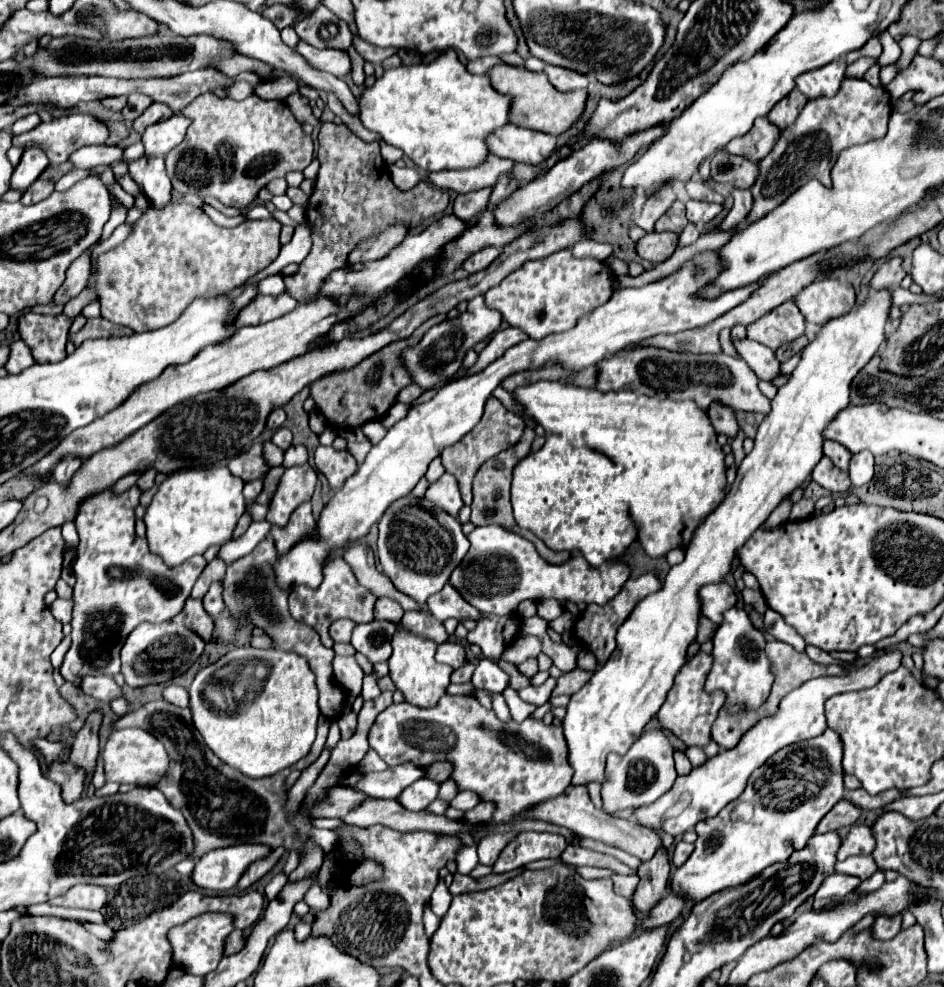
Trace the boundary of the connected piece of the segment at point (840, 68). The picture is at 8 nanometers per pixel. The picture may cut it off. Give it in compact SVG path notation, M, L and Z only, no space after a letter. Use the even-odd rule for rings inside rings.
M832 62L816 72L806 72L804 76L796 78L796 88L808 98L820 96L836 96L840 84L846 76L846 62Z

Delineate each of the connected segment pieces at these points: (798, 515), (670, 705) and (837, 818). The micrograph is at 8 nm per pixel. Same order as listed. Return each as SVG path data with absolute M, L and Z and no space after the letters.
M800 498L798 502L793 504L791 509L791 518L796 518L796 520L789 521L804 520L804 518L808 518L812 514L814 514L814 502L808 500L808 498Z
M698 652L692 660L688 660L684 664L684 668L680 670L680 674L674 680L672 690L668 692L668 700L662 704L658 718L660 724L668 730L672 730L678 738L684 740L686 746L704 746L710 740L710 728L716 720L718 710L724 704L724 694L716 692L716 694L706 694L704 692L704 680L710 672L712 666L712 656Z
M842 800L840 804L836 804L836 808L832 808L822 822L819 822L816 833L826 833L829 831L837 831L842 826L852 826L858 818L860 818L862 810L856 808L856 804L848 804L846 800Z

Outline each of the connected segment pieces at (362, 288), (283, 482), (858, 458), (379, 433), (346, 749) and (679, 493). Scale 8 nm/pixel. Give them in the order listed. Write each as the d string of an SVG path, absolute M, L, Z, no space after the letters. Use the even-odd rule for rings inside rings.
M454 214L450 216L442 216L440 220L432 222L426 230L422 230L420 234L408 234L404 238L404 242L400 246L396 246L386 258L370 262L370 264L354 264L354 266L344 266L338 268L336 272L328 274L328 280L324 280L324 284L320 286L320 292L312 298L332 298L336 304L344 306L348 304L348 300L352 296L366 296L366 294L380 294L384 292L384 288L392 288L398 280L402 280L416 264L420 264L426 256L436 254L448 240L454 240L456 236L460 236L466 230L466 224L456 218Z
M310 464L288 468L280 478L280 484L270 502L266 520L270 524L284 526L288 522L288 516L294 512L294 508L312 498L316 480L318 480L318 472Z
M862 450L850 460L850 480L854 486L864 486L874 478L874 456L868 450Z
M370 420L368 424L364 424L364 426L362 426L362 432L366 434L366 438L368 438L372 444L378 444L378 442L384 438L384 434L386 434L386 430L382 428L382 424L380 424L378 420Z
M382 692L378 698L364 702L358 714L358 728L354 736L348 740L338 740L328 764L324 766L316 782L308 788L304 800L300 802L294 814L288 814L286 810L286 802L288 802L286 776L290 774L290 768L286 768L284 772L278 772L276 776L268 776L264 780L252 780L240 774L236 768L224 764L222 760L218 760L218 756L212 750L206 748L204 738L200 736L200 732L196 732L192 724L190 708L178 708L166 700L154 700L122 716L114 726L116 728L130 728L130 726L144 728L168 748L168 754L172 760L168 768L168 776L160 784L156 784L156 788L164 792L164 796L174 808L180 808L184 812L184 818L188 820L194 832L194 844L196 844L194 856L204 856L210 850L244 844L244 842L268 844L272 848L282 846L286 850L296 850L300 854L300 864L288 878L288 880L300 880L312 874L316 868L320 868L324 860L322 846L318 846L308 836L308 832L314 830L312 816L310 816L312 804L324 800L330 788L338 786L346 774L356 770L356 766L360 764L360 760L366 756L370 748L368 746L370 724L390 704L392 704L392 692ZM296 818L302 822L294 822Z
M542 380L542 382L536 382L536 384L530 384L526 388L518 388L514 392L516 400L524 404L526 408L526 414L532 416L546 432L552 432L552 434L564 434L570 438L572 444L576 446L588 446L604 456L608 456L618 468L620 468L620 480L622 480L622 500L626 502L628 506L628 512L630 512L630 518L638 530L638 542L642 544L644 552L650 556L650 558L662 558L666 556L670 550L674 548L680 548L684 544L684 538L686 534L690 534L690 540L692 540L692 534L694 530L698 528L698 524L702 522L702 518L706 518L726 496L726 454L722 450L722 446L718 444L718 434L716 430L712 428L710 420L708 420L708 412L698 408L696 402L692 400L684 400L684 402L672 402L672 400L656 400L652 396L638 396L636 392L600 392L596 388L578 388L578 386L570 386L570 384L564 384L564 382L548 382L548 380Z

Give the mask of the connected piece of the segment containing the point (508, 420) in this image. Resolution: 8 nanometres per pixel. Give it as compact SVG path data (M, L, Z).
M492 398L486 402L486 412L480 420L480 424L476 424L476 428L472 428L472 432L468 432L468 436L464 436L464 440L460 440L460 444L454 444L452 448L444 448L442 452L442 466L446 468L446 472L452 472L452 476L456 476L458 486L460 486L460 494L466 506L472 504L472 480L478 472L478 468L492 456L500 454L506 448L512 448L512 444L516 444L520 440L520 436L524 434L524 420L518 418L514 412L506 410L504 404L498 398Z

